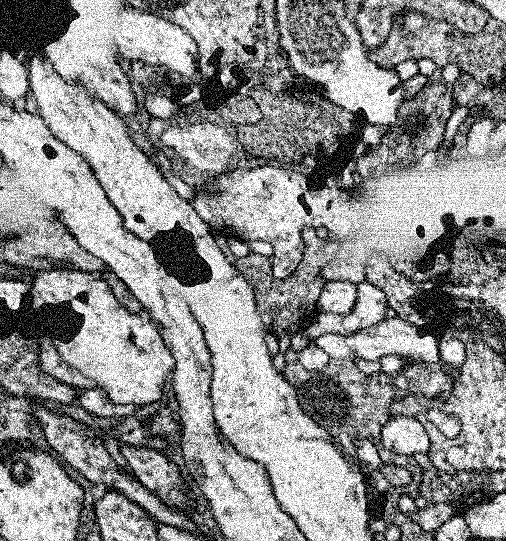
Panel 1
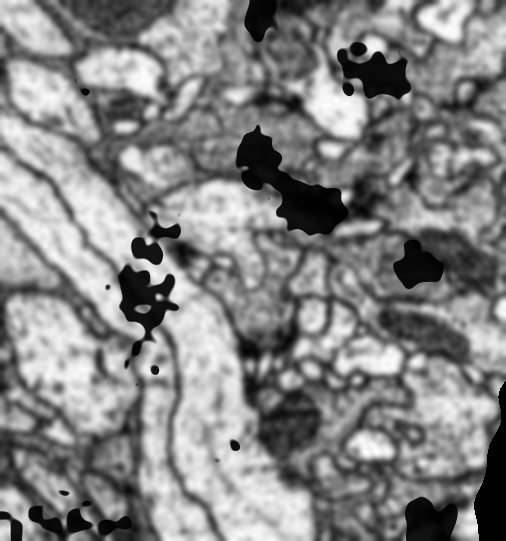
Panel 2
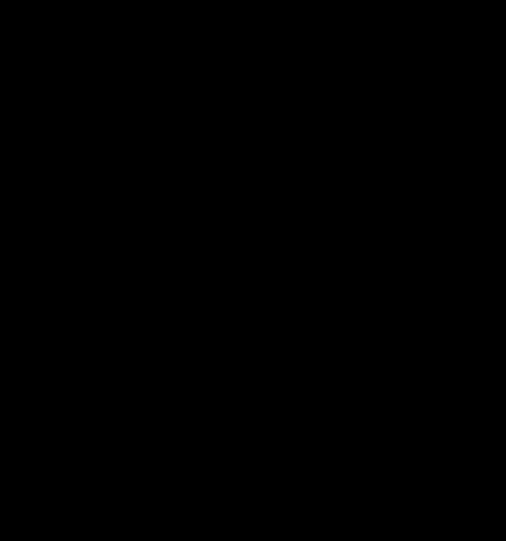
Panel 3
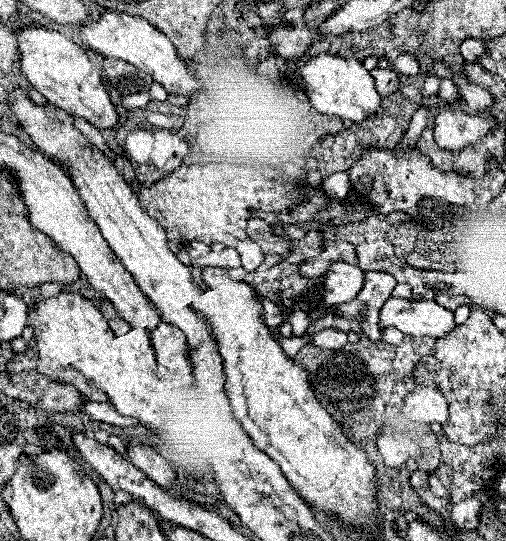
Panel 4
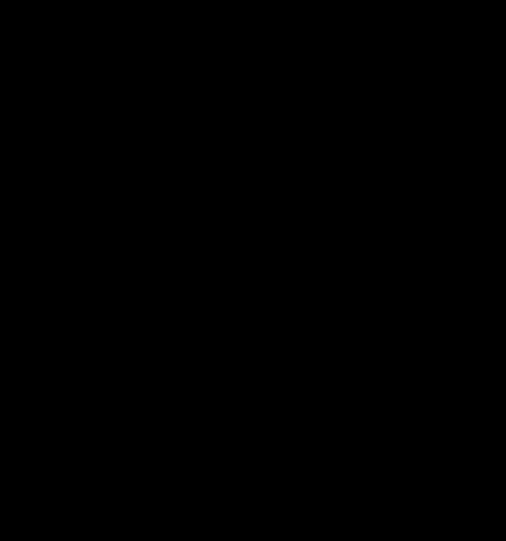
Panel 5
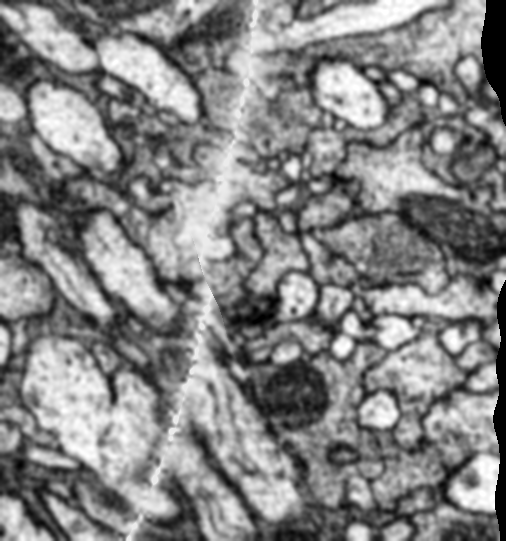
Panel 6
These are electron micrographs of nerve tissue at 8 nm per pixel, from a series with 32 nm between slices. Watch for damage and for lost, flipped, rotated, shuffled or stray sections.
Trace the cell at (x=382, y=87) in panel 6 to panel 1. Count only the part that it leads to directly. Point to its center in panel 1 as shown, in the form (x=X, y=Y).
(x=413, y=87)

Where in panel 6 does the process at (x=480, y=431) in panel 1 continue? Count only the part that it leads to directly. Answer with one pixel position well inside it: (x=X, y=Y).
(x=421, y=373)

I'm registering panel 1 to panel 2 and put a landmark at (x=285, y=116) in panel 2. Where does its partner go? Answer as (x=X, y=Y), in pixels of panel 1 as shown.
(x=318, y=103)

